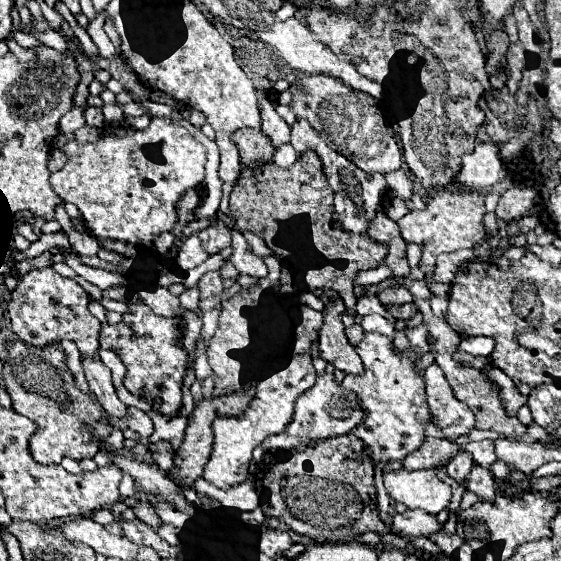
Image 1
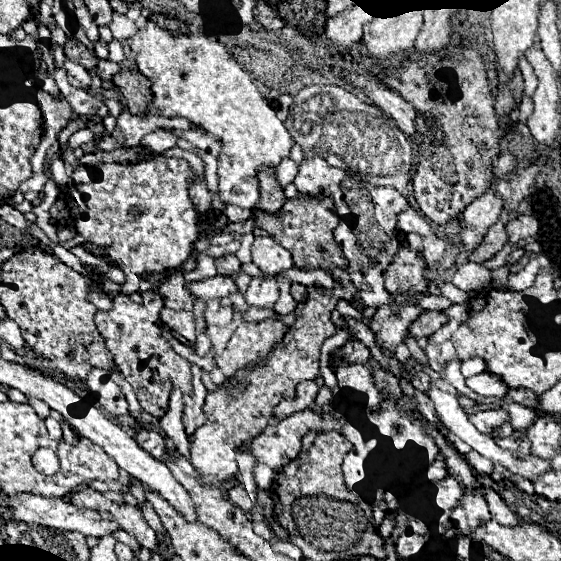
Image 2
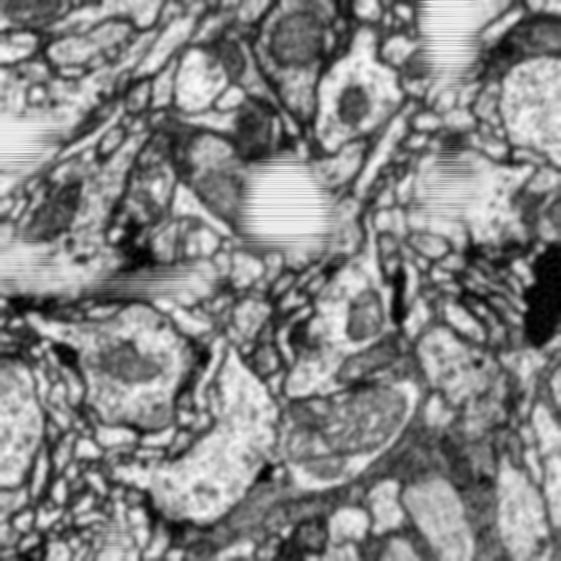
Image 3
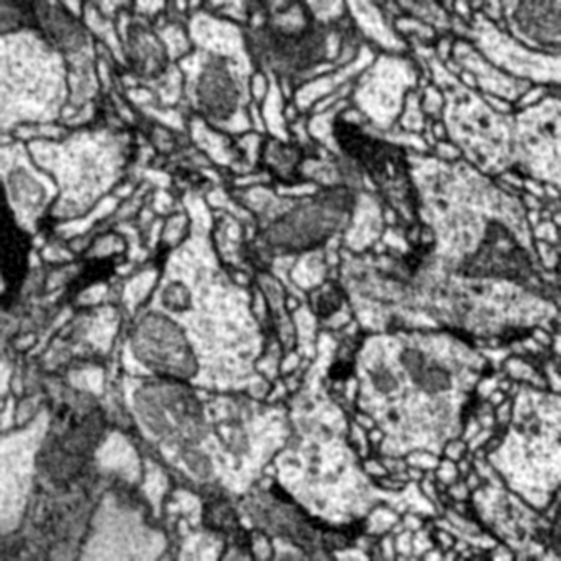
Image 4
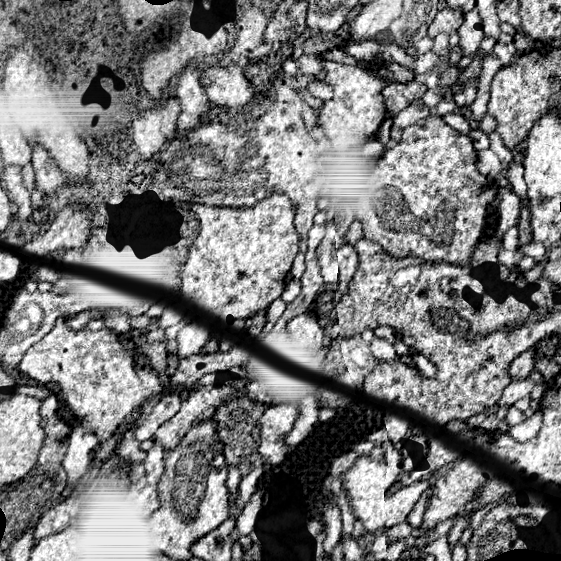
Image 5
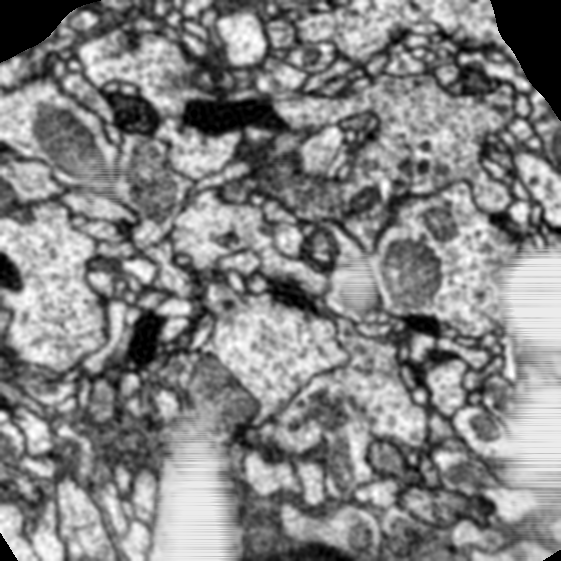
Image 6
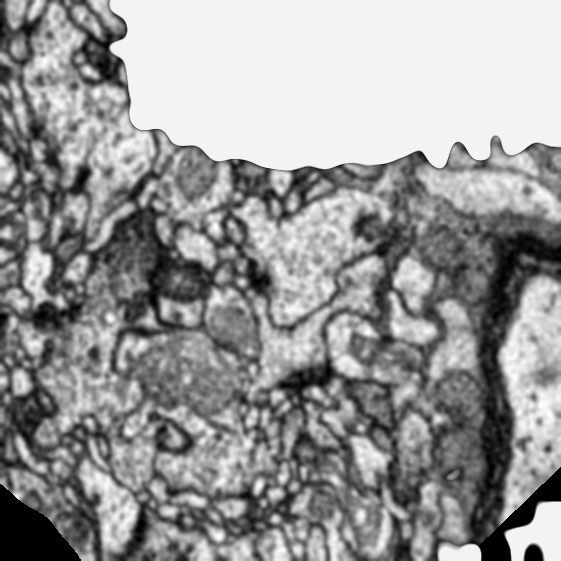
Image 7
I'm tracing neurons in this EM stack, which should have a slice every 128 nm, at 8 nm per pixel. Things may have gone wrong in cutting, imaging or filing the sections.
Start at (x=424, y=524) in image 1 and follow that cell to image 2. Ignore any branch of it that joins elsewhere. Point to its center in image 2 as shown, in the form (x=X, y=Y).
(x=408, y=546)

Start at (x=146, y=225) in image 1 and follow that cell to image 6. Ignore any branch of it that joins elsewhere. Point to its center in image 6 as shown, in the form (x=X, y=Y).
(x=441, y=258)

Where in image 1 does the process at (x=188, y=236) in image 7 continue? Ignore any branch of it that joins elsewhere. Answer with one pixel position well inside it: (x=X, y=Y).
(x=248, y=264)

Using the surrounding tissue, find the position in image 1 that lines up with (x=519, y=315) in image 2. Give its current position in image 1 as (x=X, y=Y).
(x=510, y=299)

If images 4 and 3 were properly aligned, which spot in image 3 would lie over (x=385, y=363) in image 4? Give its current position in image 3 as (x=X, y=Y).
(x=160, y=346)

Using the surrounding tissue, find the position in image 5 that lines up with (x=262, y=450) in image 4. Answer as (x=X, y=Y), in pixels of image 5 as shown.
(x=289, y=134)

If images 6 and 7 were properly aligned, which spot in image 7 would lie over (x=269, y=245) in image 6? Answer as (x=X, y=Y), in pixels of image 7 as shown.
(x=203, y=237)

